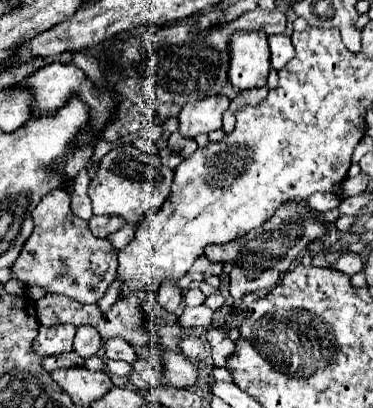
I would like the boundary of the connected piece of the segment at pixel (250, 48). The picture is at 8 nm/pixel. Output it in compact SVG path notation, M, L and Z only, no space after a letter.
M236 32L230 40L230 84L238 90L266 86L270 72L268 36L256 32Z

